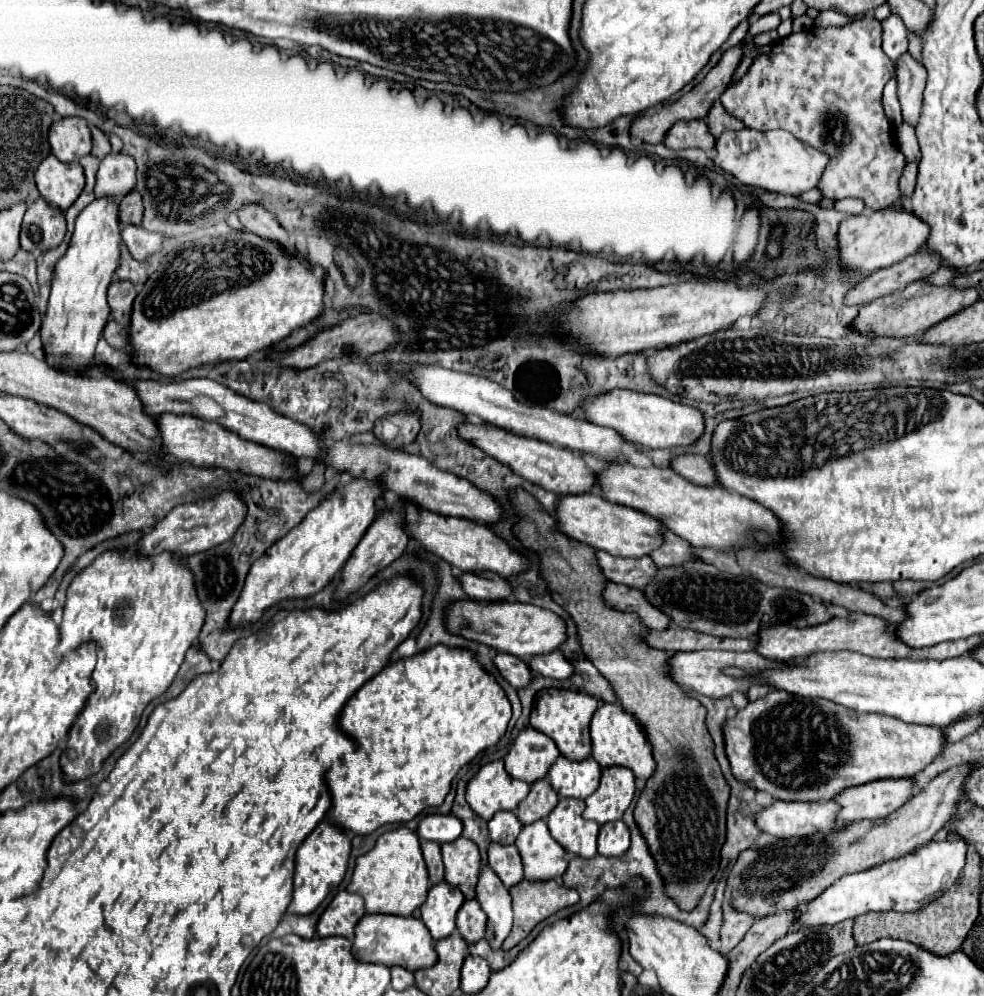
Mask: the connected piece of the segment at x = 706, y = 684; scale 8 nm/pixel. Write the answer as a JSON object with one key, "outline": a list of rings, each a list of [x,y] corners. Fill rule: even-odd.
{"outline":[[[703,650],[703,652],[675,652],[671,656],[669,670],[671,670],[671,678],[675,678],[675,682],[679,682],[679,686],[683,686],[685,690],[695,690],[695,692],[711,696],[711,698],[721,698],[721,696],[727,696],[735,690],[747,692],[753,684],[757,684],[757,682],[751,682],[751,680],[725,676],[721,672],[725,666],[741,666],[745,670],[763,670],[763,668],[775,668],[779,664],[781,662],[767,660],[753,650],[751,652],[741,652],[741,654],[739,652],[723,652],[723,650]]]}

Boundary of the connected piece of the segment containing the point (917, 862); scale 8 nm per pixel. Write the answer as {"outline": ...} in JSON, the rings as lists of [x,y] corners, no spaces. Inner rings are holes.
{"outline":[[[941,840],[929,842],[917,854],[905,854],[899,860],[875,866],[871,870],[847,874],[833,882],[825,892],[821,892],[815,900],[811,900],[805,910],[795,918],[795,926],[801,928],[817,928],[817,926],[835,926],[843,920],[857,918],[867,912],[917,912],[923,906],[931,904],[939,894],[945,894],[959,872],[965,866],[967,840]]]}

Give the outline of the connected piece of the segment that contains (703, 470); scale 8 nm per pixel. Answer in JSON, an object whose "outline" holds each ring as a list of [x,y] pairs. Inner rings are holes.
{"outline":[[[679,454],[671,460],[671,468],[687,478],[693,484],[699,486],[715,486],[715,472],[711,468],[711,462],[705,456],[697,456],[697,454]]]}

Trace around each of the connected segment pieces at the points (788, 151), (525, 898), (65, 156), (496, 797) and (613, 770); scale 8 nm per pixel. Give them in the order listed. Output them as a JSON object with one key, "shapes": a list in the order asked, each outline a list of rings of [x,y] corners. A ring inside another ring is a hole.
{"shapes":[[[[751,128],[743,130],[725,130],[715,142],[713,164],[733,174],[741,184],[771,190],[777,194],[799,196],[817,186],[829,156],[803,144],[787,130],[769,130],[757,132]]],[[[521,880],[519,884],[515,884],[513,888],[509,888],[509,894],[513,898],[513,912],[515,912],[515,922],[513,922],[513,930],[507,936],[507,940],[503,942],[503,950],[511,950],[513,946],[517,946],[523,938],[529,936],[529,932],[533,930],[533,926],[537,926],[541,920],[545,920],[547,916],[555,914],[557,910],[563,910],[567,906],[573,906],[579,902],[579,894],[571,888],[561,886],[555,880]]],[[[61,118],[51,124],[49,144],[63,162],[79,162],[91,152],[91,132],[83,118]]],[[[495,760],[485,764],[469,780],[465,798],[477,816],[481,816],[483,820],[491,820],[491,816],[499,810],[517,810],[519,802],[527,794],[527,782],[511,778],[503,768],[503,760]]],[[[621,766],[603,768],[601,786],[585,800],[587,808],[583,812],[583,818],[595,820],[597,824],[621,820],[633,796],[635,796],[635,776],[631,770]]]]}

